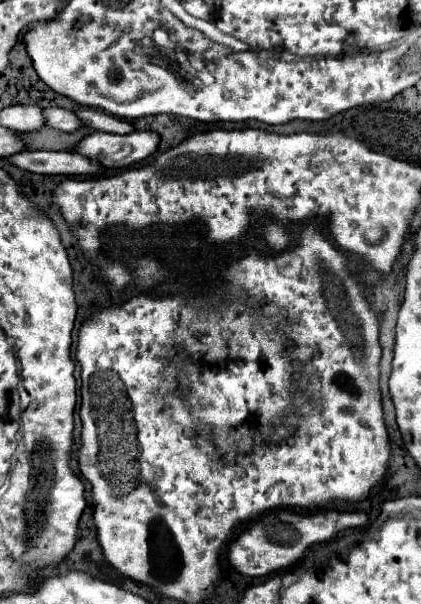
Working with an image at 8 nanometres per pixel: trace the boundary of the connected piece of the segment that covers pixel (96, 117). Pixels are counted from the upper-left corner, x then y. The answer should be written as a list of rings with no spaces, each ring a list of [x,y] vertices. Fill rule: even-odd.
[[[83,108],[79,112],[79,120],[93,128],[93,130],[101,130],[101,132],[115,132],[115,134],[127,134],[127,132],[133,132],[135,128],[127,122],[127,120],[121,120],[117,116],[111,116],[107,112],[101,112],[101,110],[95,110],[95,108]]]

